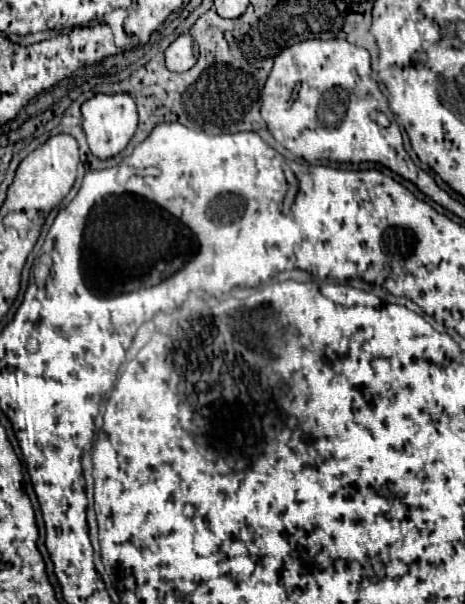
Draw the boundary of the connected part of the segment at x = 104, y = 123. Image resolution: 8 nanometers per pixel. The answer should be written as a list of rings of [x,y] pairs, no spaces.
[[[97,94],[81,106],[81,116],[89,150],[99,160],[107,160],[123,152],[137,128],[137,106],[129,94]]]

